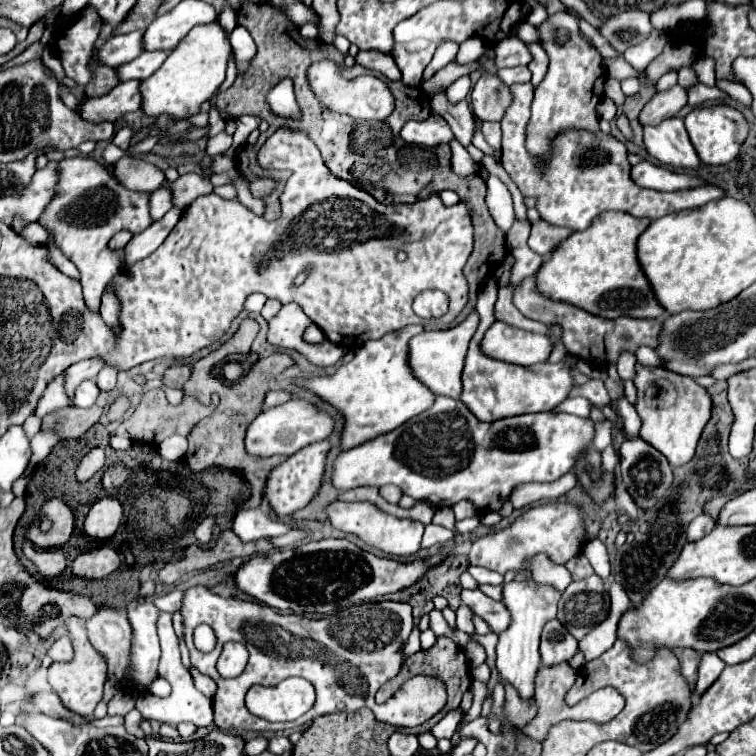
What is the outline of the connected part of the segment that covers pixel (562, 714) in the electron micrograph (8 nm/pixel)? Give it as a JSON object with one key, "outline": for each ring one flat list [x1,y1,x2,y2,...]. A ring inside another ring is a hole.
{"outline":[[567,663,557,667,541,667,535,681,537,715,521,729,521,733,533,741,543,743,547,731,561,719,571,717,571,707,565,703,565,695,575,683,575,669]]}

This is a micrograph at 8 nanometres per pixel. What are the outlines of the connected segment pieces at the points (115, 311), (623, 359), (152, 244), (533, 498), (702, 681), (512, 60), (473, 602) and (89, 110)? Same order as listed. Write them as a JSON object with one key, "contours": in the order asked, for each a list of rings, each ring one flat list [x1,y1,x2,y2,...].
{"contours":[[[107,287,103,293,103,299,101,299,101,317,103,317,105,325,115,331,121,329,119,327,119,311,121,311,121,301,115,295,115,291]],[[621,351,617,359,617,369,621,379,633,379,633,369,635,369,635,355,631,351]],[[173,207,165,213,163,219,155,221,153,225,149,225,145,231,141,231,139,235,133,235,131,241,125,247,125,271,129,273,129,267,141,259,145,259,147,255,151,255,161,243,163,239,171,233,171,229,177,225,179,221,179,209]],[[573,471,559,477,555,483,521,483,511,493,511,503,515,509,523,509,523,507,537,503,537,501,543,501,543,499,553,501,553,499,565,495,575,485,577,485,577,479,575,479]],[[717,653,703,655,701,665,699,665,699,679,697,679,695,691,701,695,725,669,725,663,717,657]],[[517,37,501,39,501,43,495,43,495,47,491,49,495,51,497,67,517,67,517,65,527,65,531,61,531,53,527,51,525,43]],[[479,589,461,591,461,601,467,603,475,611,475,615,483,617,497,635,511,625,511,615,507,613,507,607,503,607,503,601,495,601]],[[133,79,131,83,121,83,103,97,85,99,81,105,81,117,95,123,115,121,123,117,125,113,129,113,129,101,141,101,139,83,139,79]]]}

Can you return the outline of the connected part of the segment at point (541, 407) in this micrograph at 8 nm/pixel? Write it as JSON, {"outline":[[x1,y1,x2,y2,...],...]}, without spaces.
{"outline":[[489,275,479,291,477,301,477,313,481,317,479,327,471,339,469,353,465,359,463,369,463,393,461,401,471,409,471,413,481,421,497,421,511,415,523,415,523,413,539,413,539,411,553,411,559,403,563,403,571,389,575,387,575,379,571,375,571,369,565,363,537,363,531,367,513,365,507,361,491,359,489,355,481,353,481,341,489,325,495,323,493,305,497,301,497,279]]}

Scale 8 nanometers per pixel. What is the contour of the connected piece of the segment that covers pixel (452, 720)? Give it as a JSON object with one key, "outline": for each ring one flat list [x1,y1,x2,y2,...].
{"outline":[[461,709,457,711,449,711,433,729,431,733,437,737,437,739,453,739,457,727,459,727,459,721,461,721]]}

